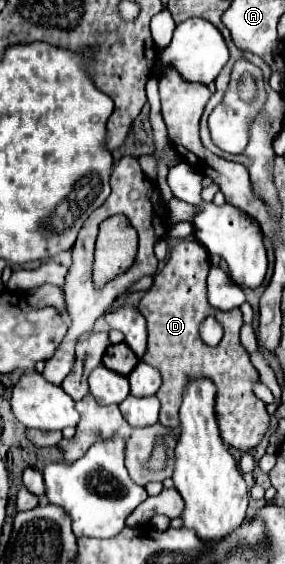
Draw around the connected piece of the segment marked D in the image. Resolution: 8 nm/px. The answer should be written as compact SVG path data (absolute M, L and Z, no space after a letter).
M181 239L179 243L175 243L171 247L169 259L165 263L165 267L155 275L155 281L151 285L151 289L143 295L141 303L139 303L139 311L141 315L147 319L147 333L149 333L149 341L147 341L147 351L143 355L143 361L157 367L163 375L163 385L157 391L157 399L161 401L161 413L159 413L159 423L165 427L179 427L179 405L181 405L181 397L183 391L187 387L187 383L195 381L195 379L209 379L215 383L217 387L217 395L215 395L215 415L217 415L217 425L219 425L219 433L225 445L235 447L239 451L251 451L253 447L257 447L269 427L269 413L265 409L265 403L253 393L253 383L257 381L259 373L257 369L251 365L249 361L249 353L245 351L245 347L239 341L239 329L243 325L241 319L241 311L233 309L231 313L217 313L213 311L213 315L217 315L217 321L223 327L223 339L219 341L217 347L209 347L203 343L201 335L199 335L199 327L205 321L205 317L209 315L209 303L207 303L207 285L205 285L205 277L209 273L209 253L207 249L195 241L195 239Z

